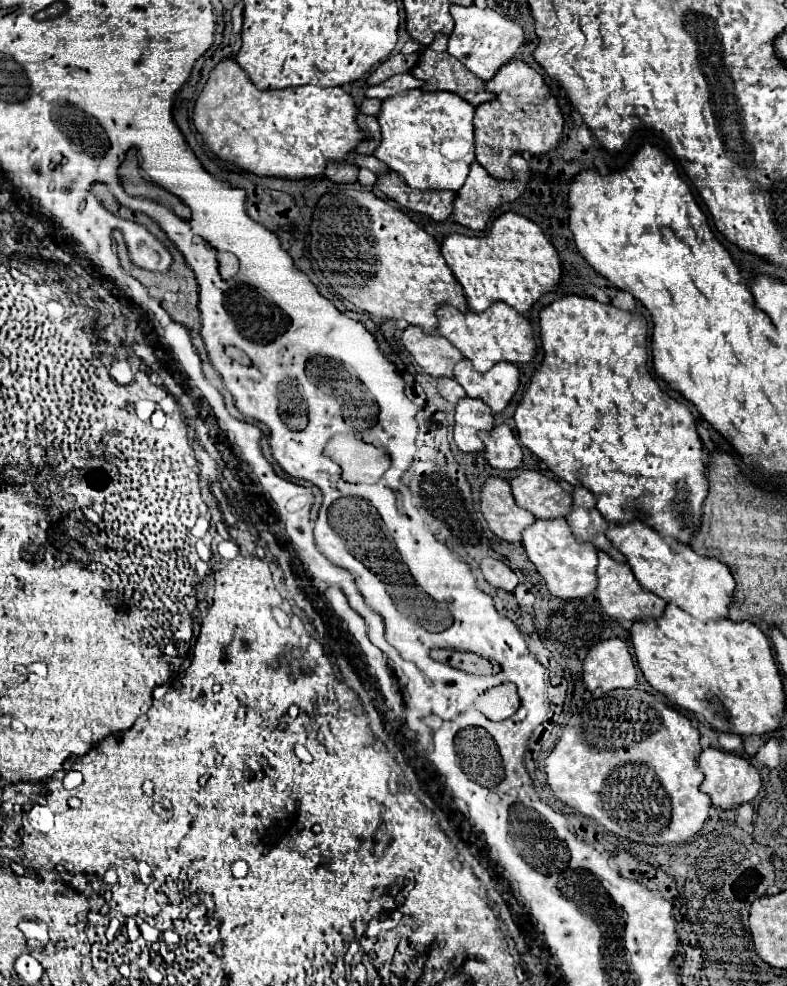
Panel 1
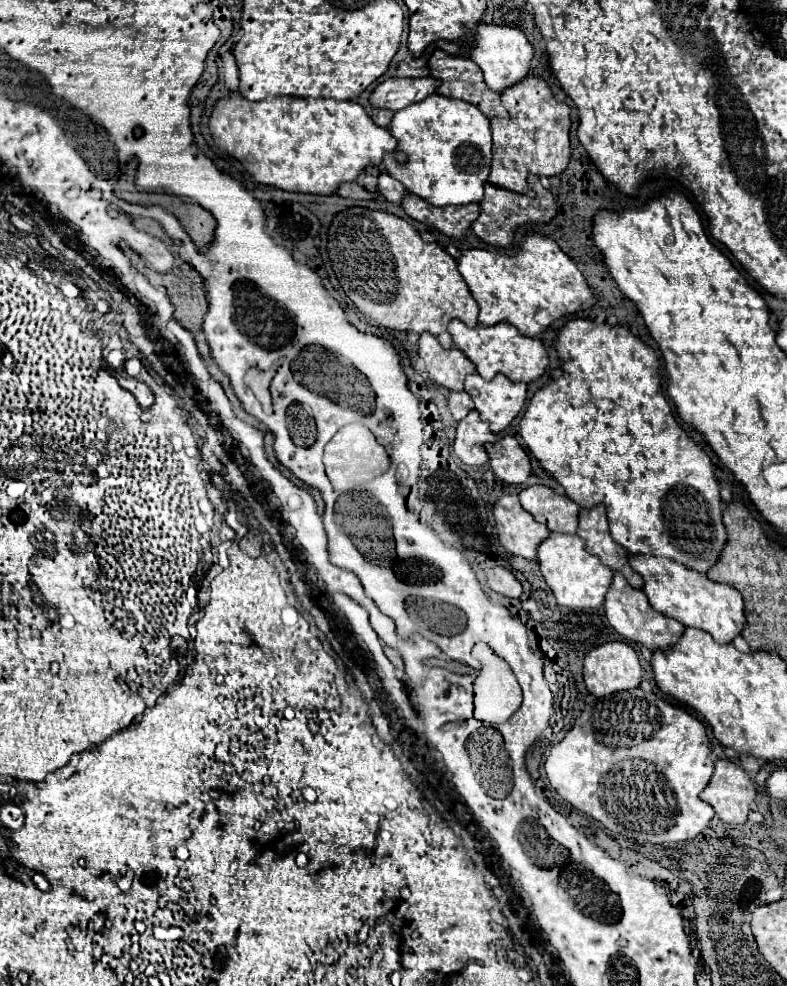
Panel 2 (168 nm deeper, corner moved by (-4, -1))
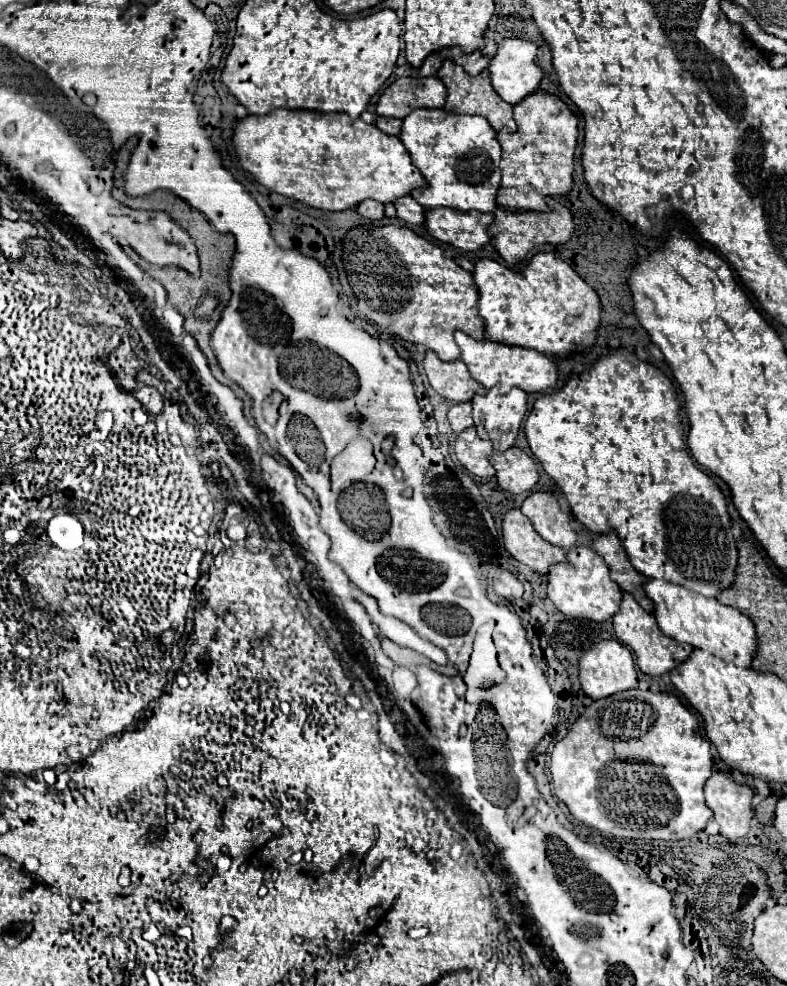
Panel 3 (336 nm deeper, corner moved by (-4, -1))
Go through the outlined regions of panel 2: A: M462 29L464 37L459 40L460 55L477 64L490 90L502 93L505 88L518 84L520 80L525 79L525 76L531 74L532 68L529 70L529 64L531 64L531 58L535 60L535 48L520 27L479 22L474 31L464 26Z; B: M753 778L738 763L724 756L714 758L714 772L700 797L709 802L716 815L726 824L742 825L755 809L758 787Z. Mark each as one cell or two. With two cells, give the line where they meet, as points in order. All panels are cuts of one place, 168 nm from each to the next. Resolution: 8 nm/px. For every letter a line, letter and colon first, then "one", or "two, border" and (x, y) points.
A: one
B: one

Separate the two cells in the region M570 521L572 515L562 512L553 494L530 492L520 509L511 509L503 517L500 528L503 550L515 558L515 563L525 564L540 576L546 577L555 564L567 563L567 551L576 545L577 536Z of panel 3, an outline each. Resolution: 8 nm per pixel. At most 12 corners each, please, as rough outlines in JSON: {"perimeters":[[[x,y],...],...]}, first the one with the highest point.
{"perimeters":[[[530,492],[520,512],[552,547],[577,542],[557,498]],[[520,509],[505,513],[505,554],[548,576],[567,551],[543,540]]]}

